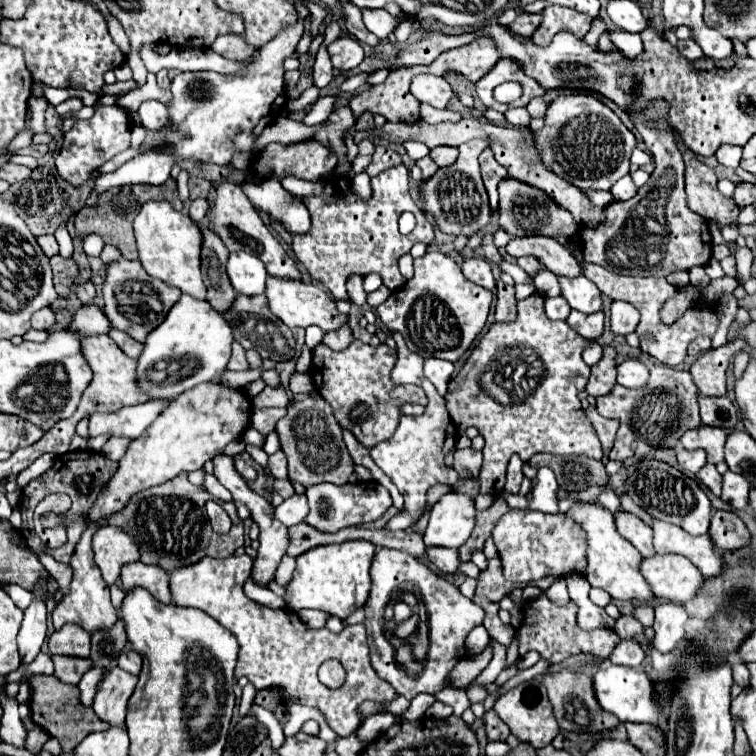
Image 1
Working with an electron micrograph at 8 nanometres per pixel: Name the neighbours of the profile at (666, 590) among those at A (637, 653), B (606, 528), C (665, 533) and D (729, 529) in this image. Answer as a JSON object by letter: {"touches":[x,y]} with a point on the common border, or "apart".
{"A":"apart","B":{"touches":[645,579]},"C":{"touches":[684,557]},"D":"apart"}

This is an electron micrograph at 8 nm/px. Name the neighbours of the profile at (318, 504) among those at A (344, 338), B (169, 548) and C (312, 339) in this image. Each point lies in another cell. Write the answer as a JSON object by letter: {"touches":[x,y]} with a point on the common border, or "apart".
{"A":"apart","B":"apart","C":"apart"}

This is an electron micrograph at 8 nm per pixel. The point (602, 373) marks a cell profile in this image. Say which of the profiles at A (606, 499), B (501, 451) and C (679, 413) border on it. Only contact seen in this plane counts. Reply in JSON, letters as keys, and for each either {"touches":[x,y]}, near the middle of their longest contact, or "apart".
{"A":"apart","B":{"touches":[587,379]},"C":{"touches":[606,393]}}

